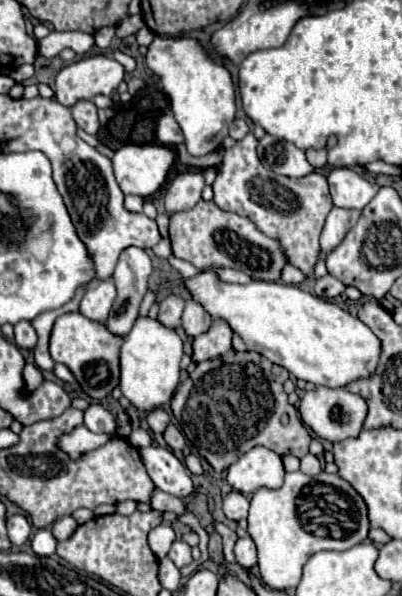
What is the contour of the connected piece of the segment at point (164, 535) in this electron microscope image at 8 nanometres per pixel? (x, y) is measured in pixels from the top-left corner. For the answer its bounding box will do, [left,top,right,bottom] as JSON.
[148,525,176,559]

